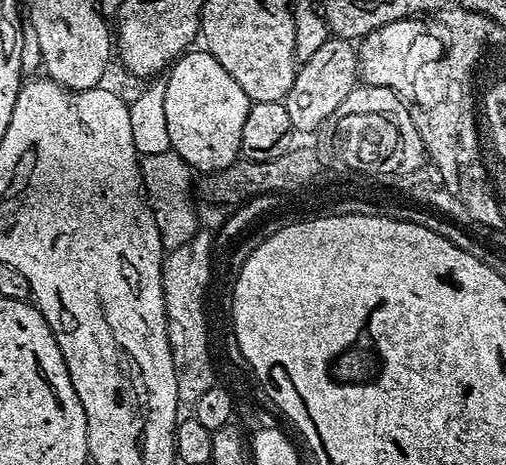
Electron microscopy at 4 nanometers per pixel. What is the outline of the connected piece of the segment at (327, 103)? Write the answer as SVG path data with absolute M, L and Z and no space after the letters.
M330 37L307 62L298 67L293 86L287 91L285 103L292 129L296 133L314 133L345 101L358 80L359 54L356 47L348 40Z

